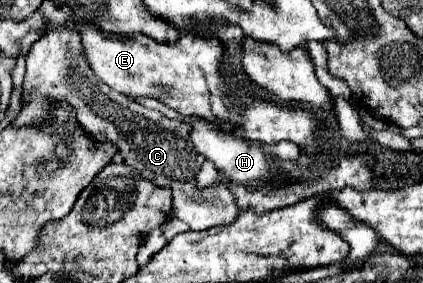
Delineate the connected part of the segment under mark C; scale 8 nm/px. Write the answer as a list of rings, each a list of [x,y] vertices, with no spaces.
[[[74,26],[48,28],[40,40],[36,40],[26,56],[26,76],[24,88],[38,90],[44,96],[52,96],[58,102],[74,108],[78,122],[96,138],[114,144],[124,158],[124,164],[134,168],[142,178],[170,188],[172,192],[172,216],[186,222],[190,230],[208,230],[212,226],[230,224],[240,208],[234,204],[234,194],[226,184],[212,184],[206,188],[196,186],[196,174],[204,158],[194,152],[188,140],[186,126],[182,122],[162,116],[158,110],[150,110],[114,92],[110,86],[98,82],[90,64],[86,64],[86,54],[82,52],[82,36]]]

